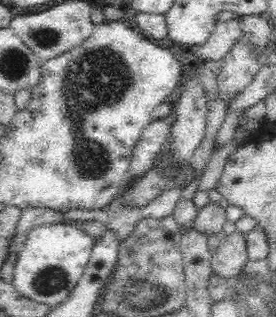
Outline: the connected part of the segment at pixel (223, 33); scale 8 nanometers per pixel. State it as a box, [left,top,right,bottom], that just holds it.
[192,18,241,62]

